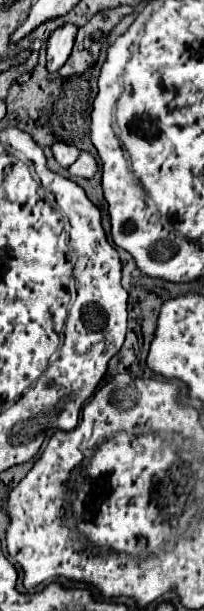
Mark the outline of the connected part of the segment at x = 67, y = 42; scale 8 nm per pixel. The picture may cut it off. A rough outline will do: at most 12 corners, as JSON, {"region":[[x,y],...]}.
{"region":[[67,22],[47,40],[47,68],[57,72],[69,58],[77,26]]}

